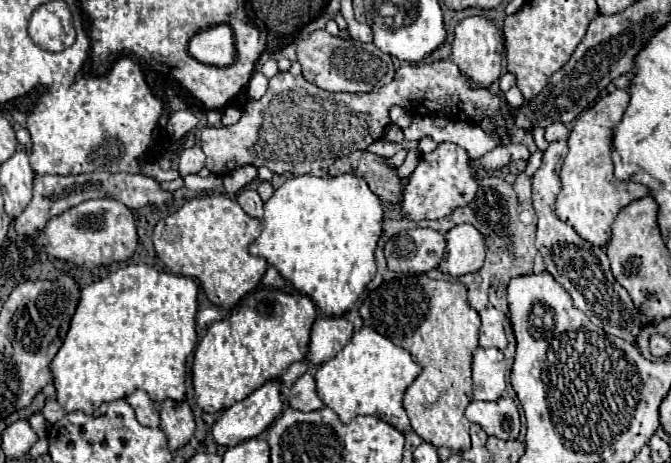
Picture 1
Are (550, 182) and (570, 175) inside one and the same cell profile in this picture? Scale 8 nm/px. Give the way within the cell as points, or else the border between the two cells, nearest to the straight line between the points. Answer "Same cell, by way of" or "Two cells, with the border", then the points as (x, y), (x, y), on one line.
Two cells, with the border (567, 140), (568, 154), (564, 157), (559, 174), (561, 191), (556, 195), (555, 200), (555, 212), (561, 221)

